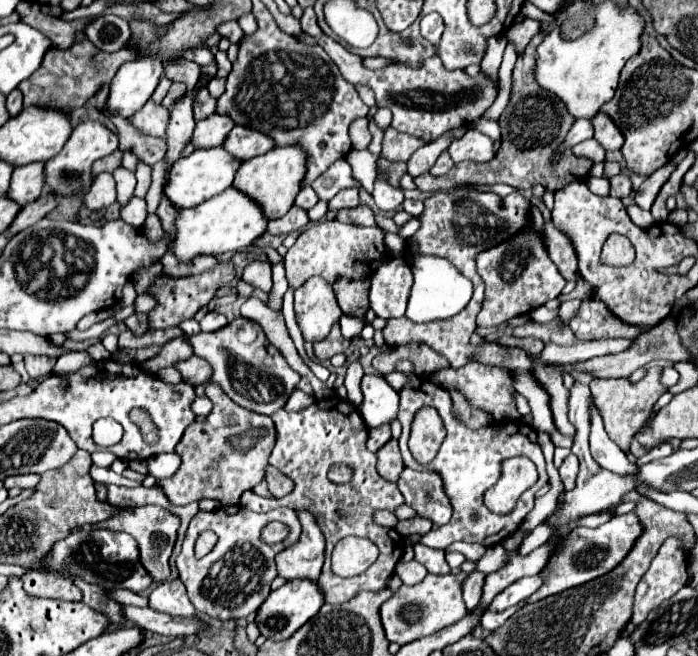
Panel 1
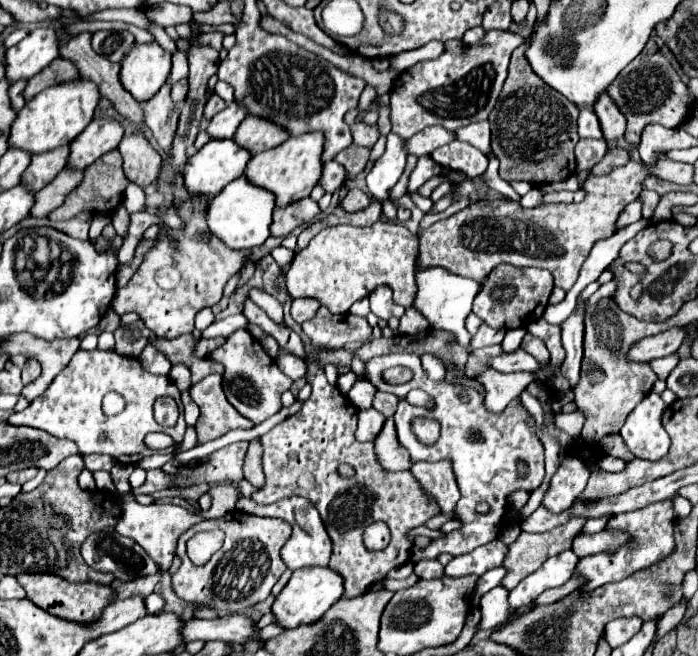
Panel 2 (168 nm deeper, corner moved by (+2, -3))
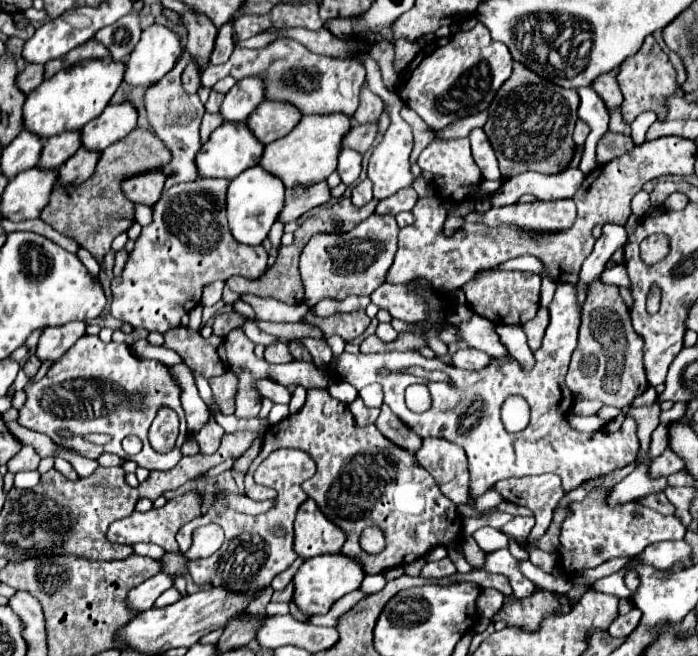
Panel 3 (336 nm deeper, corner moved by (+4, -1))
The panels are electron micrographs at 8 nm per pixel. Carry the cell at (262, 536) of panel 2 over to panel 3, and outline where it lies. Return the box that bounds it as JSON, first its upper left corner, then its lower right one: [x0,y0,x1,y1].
[176,448,316,592]

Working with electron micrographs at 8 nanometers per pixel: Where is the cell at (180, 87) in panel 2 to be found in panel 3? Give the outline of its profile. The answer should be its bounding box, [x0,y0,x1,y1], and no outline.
[182,62,200,94]

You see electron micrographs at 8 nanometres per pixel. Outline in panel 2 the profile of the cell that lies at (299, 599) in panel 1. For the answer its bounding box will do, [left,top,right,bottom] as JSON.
[272,566,344,628]

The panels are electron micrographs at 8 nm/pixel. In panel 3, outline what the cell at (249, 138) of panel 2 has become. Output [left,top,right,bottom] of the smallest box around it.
[246,102,302,146]

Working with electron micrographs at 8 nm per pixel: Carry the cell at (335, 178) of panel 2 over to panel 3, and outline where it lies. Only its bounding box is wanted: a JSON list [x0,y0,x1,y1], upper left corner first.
[336,150,362,184]

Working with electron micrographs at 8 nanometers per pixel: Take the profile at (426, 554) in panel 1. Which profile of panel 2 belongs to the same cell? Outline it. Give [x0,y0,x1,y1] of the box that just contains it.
[446,540,508,576]

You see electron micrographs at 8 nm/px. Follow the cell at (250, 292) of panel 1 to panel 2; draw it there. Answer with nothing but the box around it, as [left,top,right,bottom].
[244,300,440,598]

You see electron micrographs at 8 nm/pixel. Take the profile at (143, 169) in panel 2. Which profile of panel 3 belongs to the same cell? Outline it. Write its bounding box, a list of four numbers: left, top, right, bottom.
[122,168,166,206]

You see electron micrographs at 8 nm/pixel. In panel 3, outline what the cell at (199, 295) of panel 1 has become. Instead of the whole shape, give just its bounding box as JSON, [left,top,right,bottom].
[110,178,268,334]

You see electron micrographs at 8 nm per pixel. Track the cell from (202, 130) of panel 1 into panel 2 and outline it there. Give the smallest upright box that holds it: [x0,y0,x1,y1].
[208,102,248,140]

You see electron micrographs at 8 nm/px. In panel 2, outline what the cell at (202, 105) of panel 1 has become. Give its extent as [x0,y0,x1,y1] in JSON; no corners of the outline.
[204,94,226,120]

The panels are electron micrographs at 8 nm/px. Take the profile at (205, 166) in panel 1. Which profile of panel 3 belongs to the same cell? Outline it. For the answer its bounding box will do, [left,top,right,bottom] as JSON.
[196,122,264,180]

